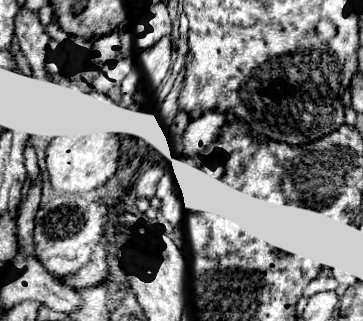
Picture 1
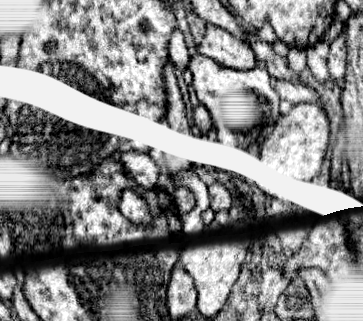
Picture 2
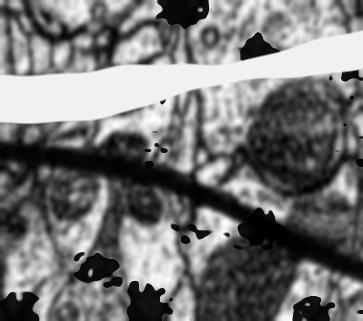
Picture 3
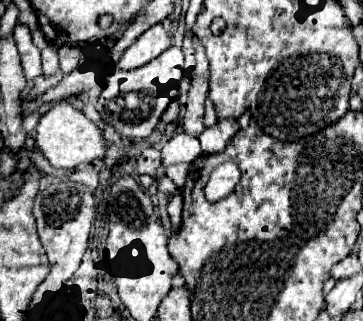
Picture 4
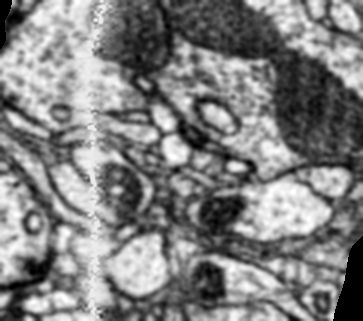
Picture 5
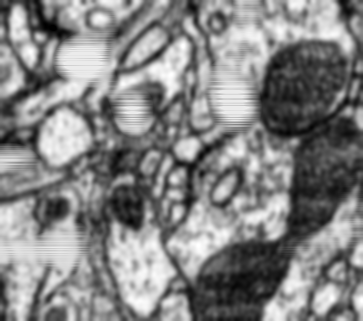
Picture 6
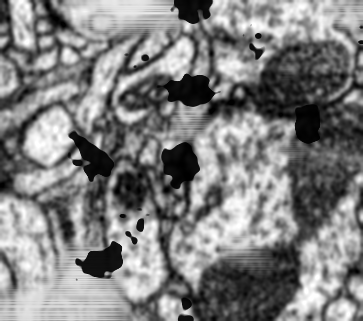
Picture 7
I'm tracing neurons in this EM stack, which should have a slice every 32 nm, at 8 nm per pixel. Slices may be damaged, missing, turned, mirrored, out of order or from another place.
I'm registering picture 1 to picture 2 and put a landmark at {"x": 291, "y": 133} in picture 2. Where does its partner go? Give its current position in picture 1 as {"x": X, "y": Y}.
{"x": 85, "y": 149}

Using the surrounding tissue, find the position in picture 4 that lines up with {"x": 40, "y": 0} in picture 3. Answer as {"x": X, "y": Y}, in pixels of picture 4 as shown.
{"x": 49, "y": 16}

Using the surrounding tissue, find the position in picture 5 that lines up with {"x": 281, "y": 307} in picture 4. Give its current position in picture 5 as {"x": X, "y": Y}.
{"x": 343, "y": 76}

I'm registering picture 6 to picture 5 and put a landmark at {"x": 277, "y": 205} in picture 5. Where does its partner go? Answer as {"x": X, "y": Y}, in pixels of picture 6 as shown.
{"x": 143, "y": 266}

